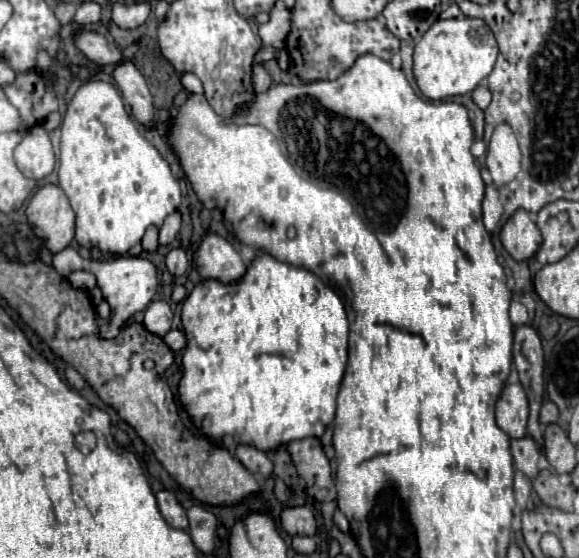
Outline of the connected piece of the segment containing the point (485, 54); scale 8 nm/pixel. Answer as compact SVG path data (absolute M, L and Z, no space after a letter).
M478 18L438 20L414 48L414 78L420 92L430 100L470 94L486 78L496 62L498 46L492 30Z

